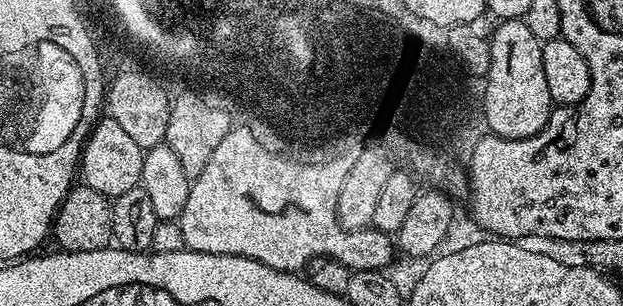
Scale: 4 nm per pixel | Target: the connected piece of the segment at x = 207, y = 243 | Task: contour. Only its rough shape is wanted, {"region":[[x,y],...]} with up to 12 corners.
{"region":[[229,135],[190,184],[187,248],[301,272],[389,268],[396,243],[338,220],[350,151],[266,155]]}

